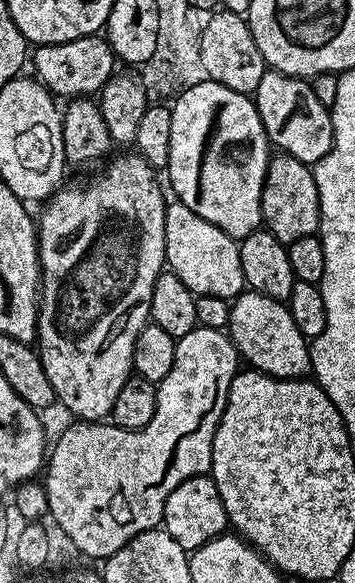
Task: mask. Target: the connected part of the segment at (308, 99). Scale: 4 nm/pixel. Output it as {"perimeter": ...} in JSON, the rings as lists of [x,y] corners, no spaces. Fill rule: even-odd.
{"perimeter":[[[267,69],[263,73],[263,81],[259,81],[257,86],[255,102],[263,129],[278,152],[310,165],[327,157],[333,148],[333,117],[330,108],[315,97],[312,82]]]}

